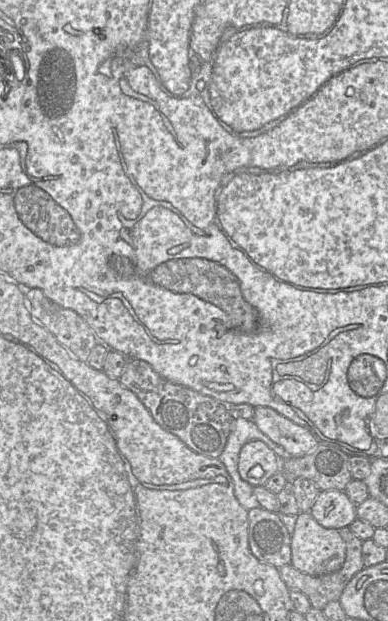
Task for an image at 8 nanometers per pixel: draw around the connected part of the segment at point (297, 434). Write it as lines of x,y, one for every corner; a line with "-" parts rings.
255,407
252,421
263,434
281,446
289,457
303,457
318,446
318,441
309,430
272,408

